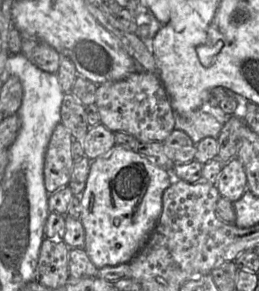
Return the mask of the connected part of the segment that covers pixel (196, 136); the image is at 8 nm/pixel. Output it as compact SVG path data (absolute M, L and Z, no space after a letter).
M202 110L187 117L181 117L174 112L174 119L175 130L185 132L196 145L206 137L217 140L223 126L214 116Z

